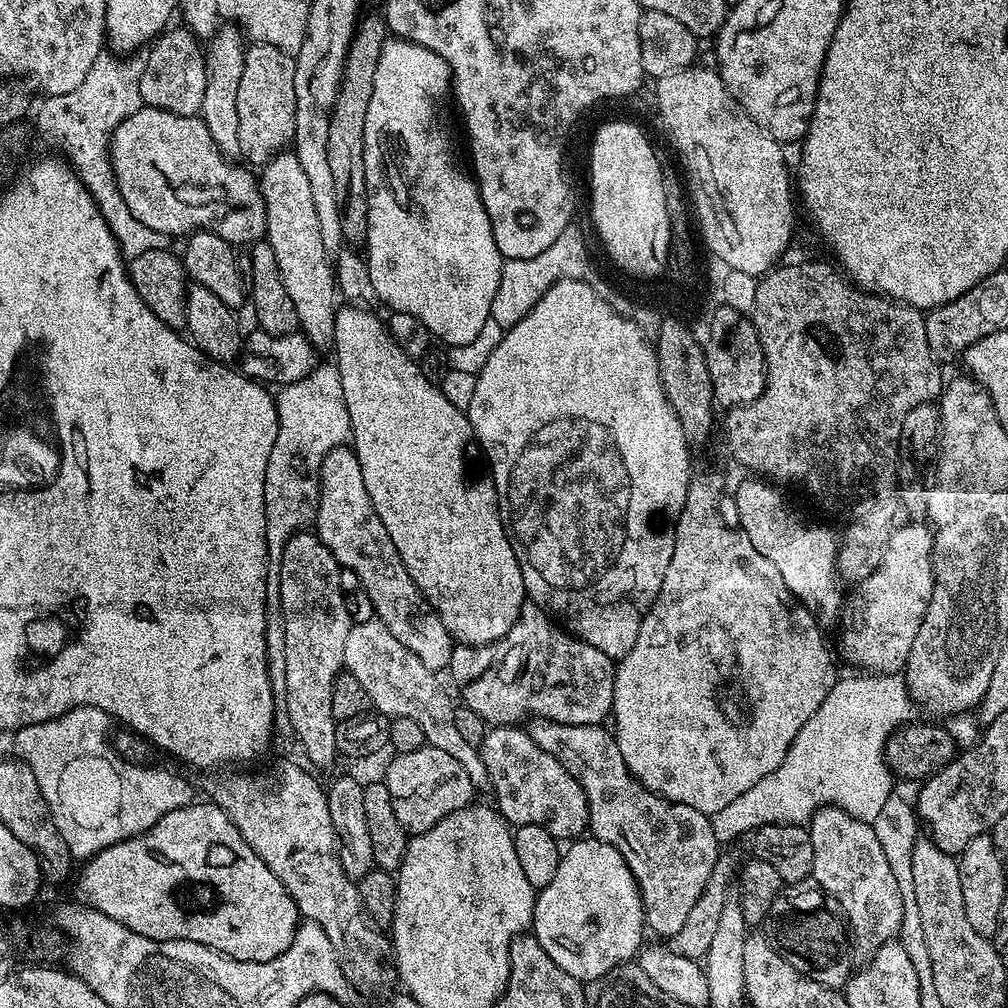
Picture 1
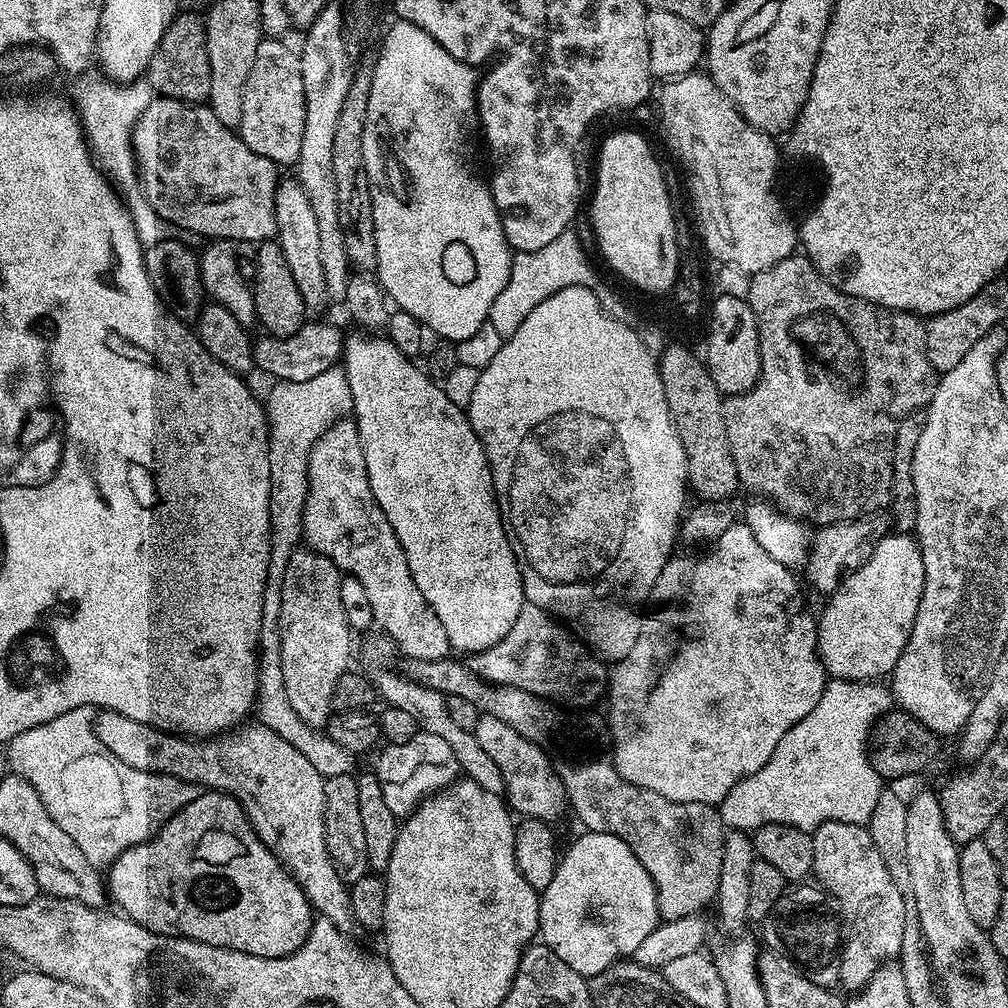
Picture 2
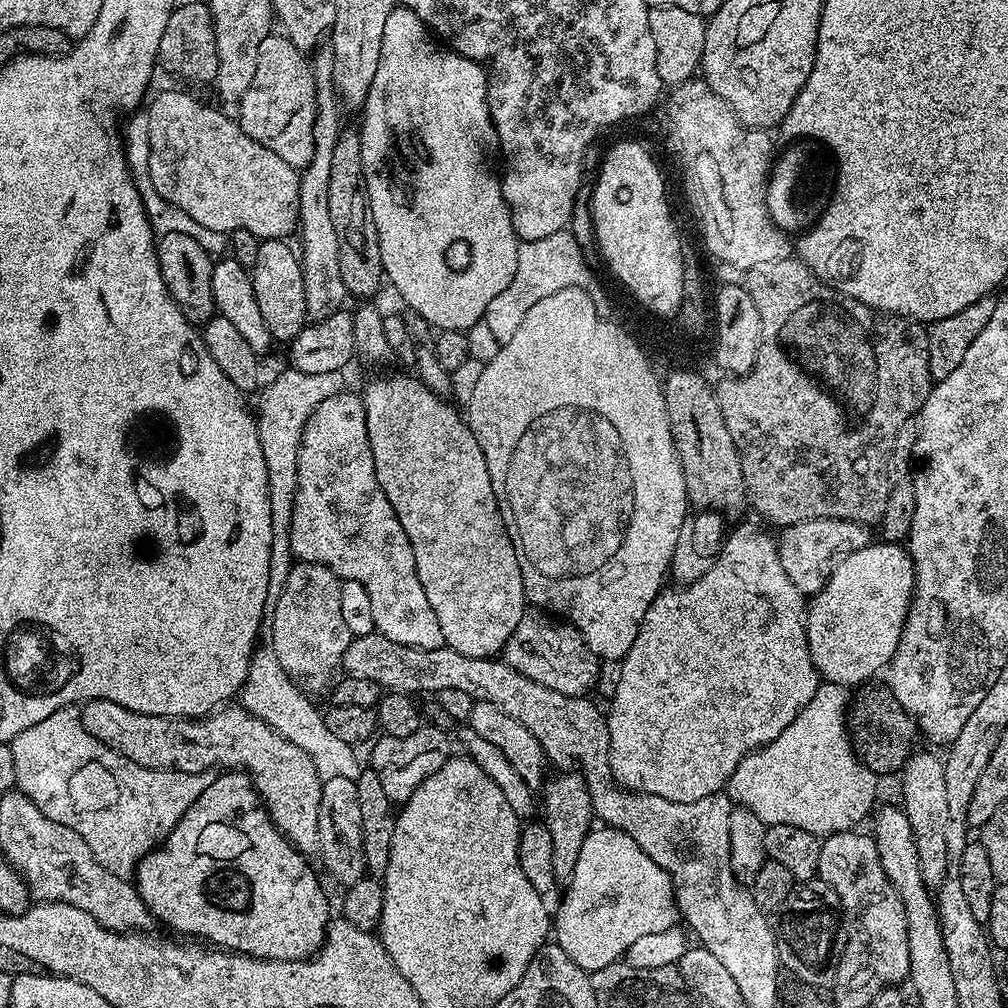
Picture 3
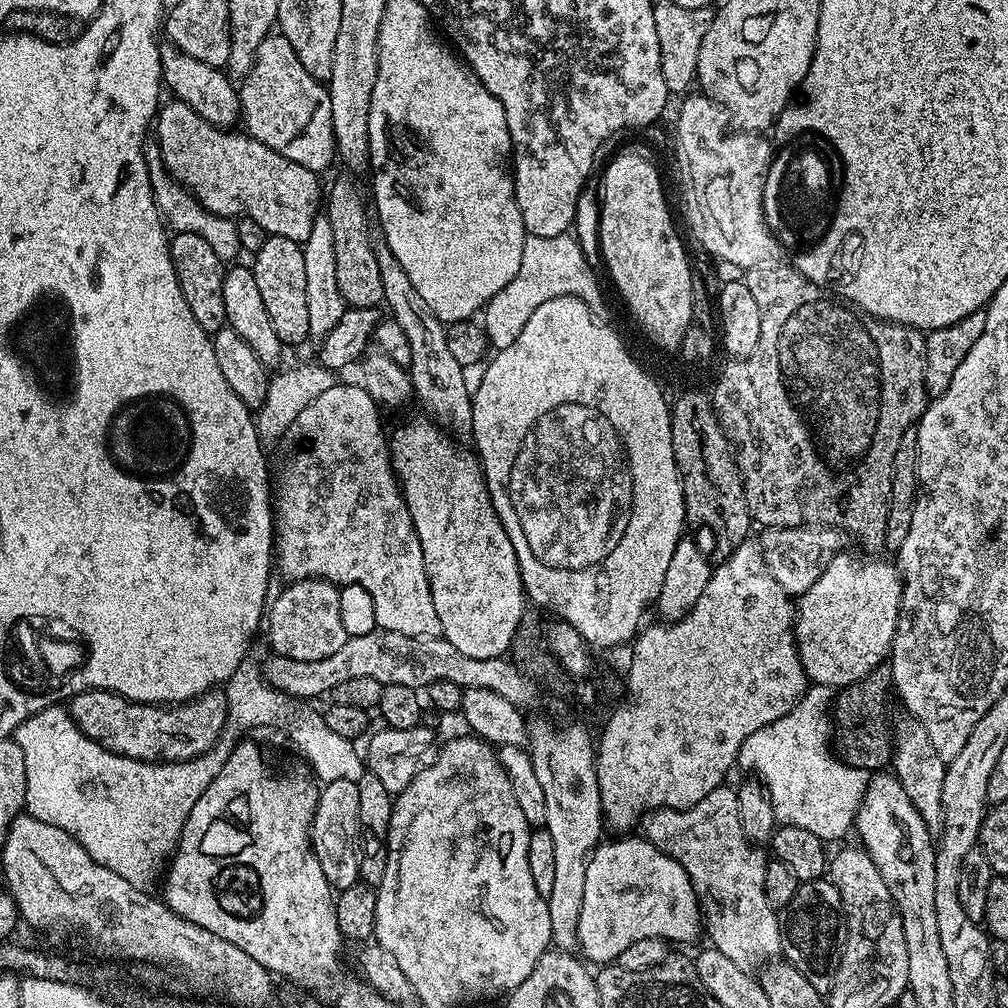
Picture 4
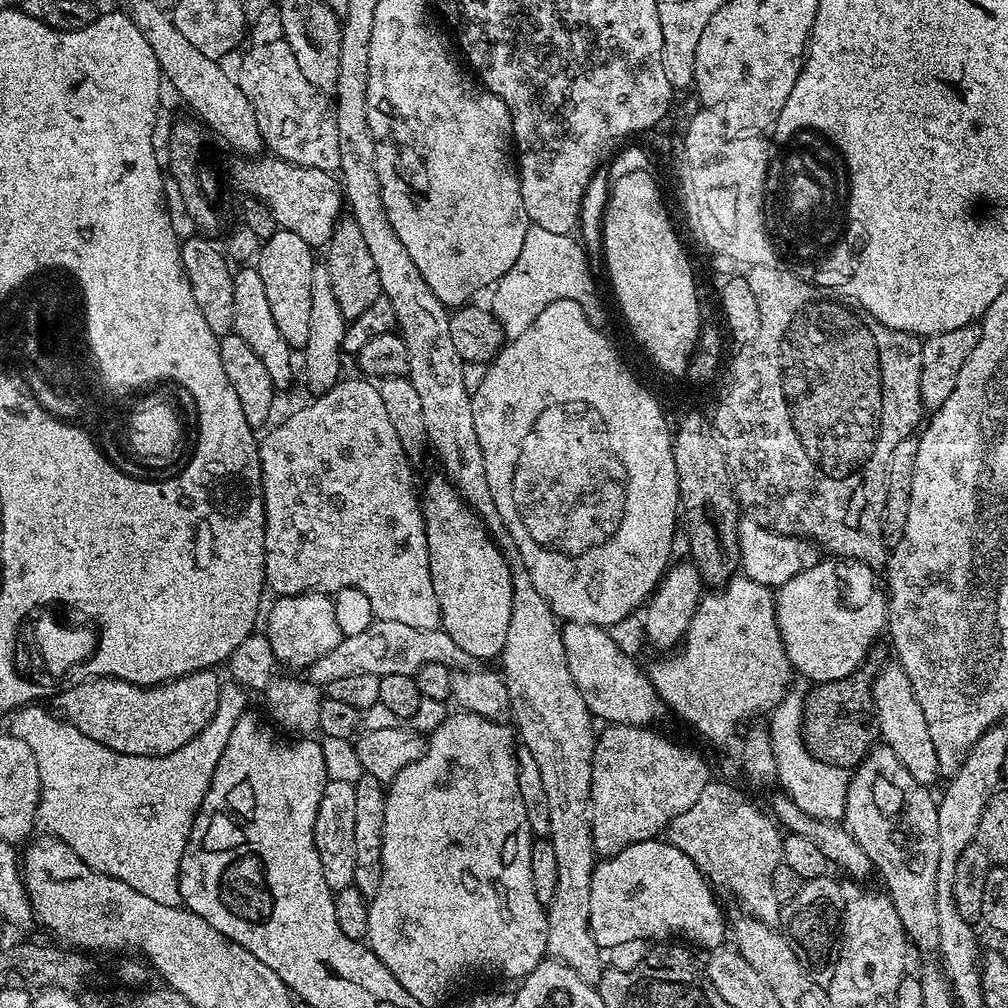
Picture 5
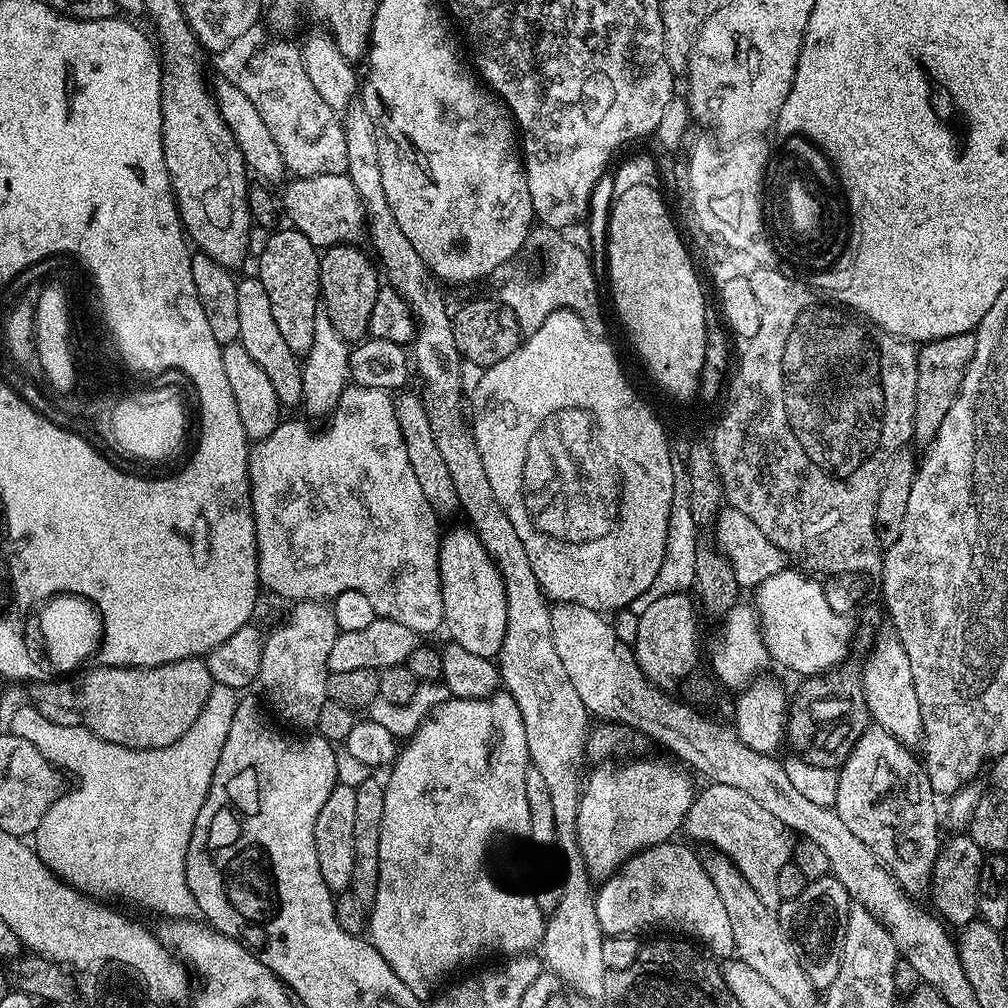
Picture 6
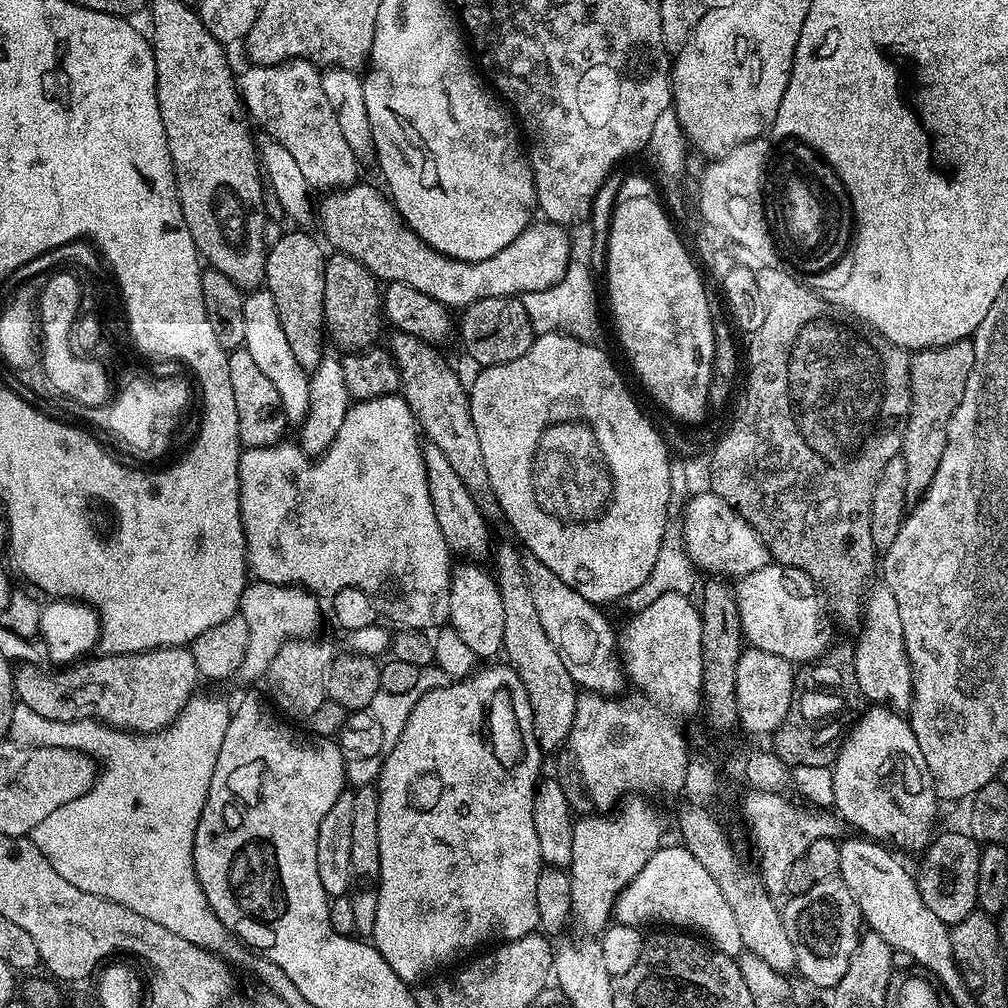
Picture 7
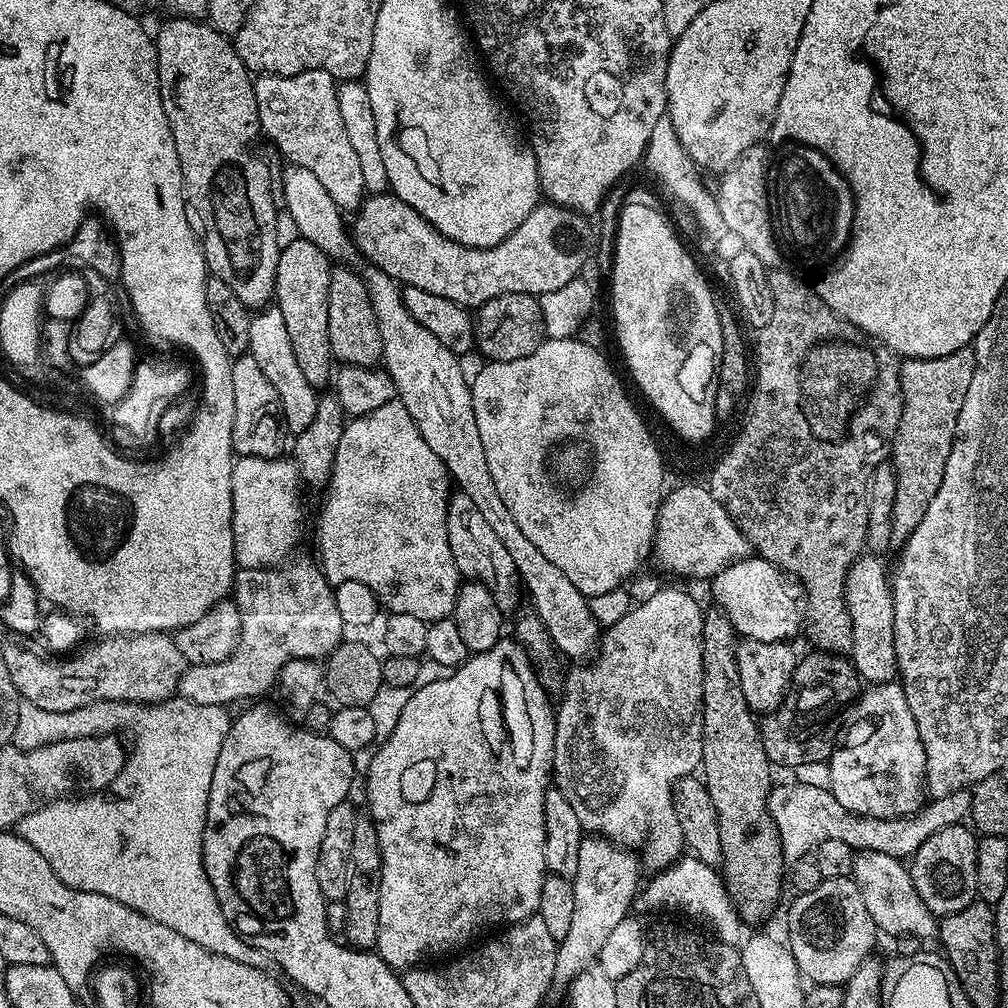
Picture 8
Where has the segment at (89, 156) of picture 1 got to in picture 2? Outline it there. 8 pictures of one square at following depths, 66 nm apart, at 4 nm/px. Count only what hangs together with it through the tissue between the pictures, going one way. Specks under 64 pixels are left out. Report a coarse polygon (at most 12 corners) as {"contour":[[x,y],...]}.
{"contour":[[92,76],[74,107],[93,161],[118,186],[141,245],[169,239],[140,185],[132,131],[147,79]]}

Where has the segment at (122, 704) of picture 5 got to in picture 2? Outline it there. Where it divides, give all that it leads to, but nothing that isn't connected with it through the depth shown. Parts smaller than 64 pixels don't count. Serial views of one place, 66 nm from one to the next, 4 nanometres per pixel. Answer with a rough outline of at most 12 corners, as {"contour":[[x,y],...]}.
{"contour":[[100,710],[134,770],[226,792],[301,888],[345,887],[325,778],[265,724],[185,738]]}

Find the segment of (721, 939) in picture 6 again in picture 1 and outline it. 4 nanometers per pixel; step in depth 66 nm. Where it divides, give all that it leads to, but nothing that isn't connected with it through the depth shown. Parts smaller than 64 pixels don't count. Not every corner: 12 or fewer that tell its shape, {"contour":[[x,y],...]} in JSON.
{"contour":[[573,839],[530,932],[587,982],[645,943],[644,903],[614,846]]}

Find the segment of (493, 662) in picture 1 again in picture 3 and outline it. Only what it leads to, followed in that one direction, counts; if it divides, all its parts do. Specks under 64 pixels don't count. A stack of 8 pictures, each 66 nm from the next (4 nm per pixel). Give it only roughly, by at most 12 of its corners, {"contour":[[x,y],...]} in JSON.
{"contour":[[525,609],[502,658],[522,675],[587,695],[602,667],[579,630]]}

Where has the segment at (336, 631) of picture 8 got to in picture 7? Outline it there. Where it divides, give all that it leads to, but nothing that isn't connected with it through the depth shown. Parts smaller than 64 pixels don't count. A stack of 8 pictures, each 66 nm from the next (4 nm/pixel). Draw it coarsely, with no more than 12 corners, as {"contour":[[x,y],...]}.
{"contour":[[249,583],[240,612],[250,630],[239,679],[267,677],[288,640],[317,635],[307,588]]}

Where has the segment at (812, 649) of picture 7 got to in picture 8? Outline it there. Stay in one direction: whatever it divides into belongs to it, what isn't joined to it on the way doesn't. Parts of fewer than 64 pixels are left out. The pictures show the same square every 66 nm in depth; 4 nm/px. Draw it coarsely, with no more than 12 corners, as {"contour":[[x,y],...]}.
{"contour":[[752,554],[710,581],[741,637],[791,641],[802,612]]}

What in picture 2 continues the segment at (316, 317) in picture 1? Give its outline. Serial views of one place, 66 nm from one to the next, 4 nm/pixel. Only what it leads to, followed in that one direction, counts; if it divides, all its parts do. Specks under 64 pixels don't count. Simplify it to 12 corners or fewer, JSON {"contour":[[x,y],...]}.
{"contour":[[295,178],[276,189],[275,239],[305,309],[326,297],[318,222]]}

